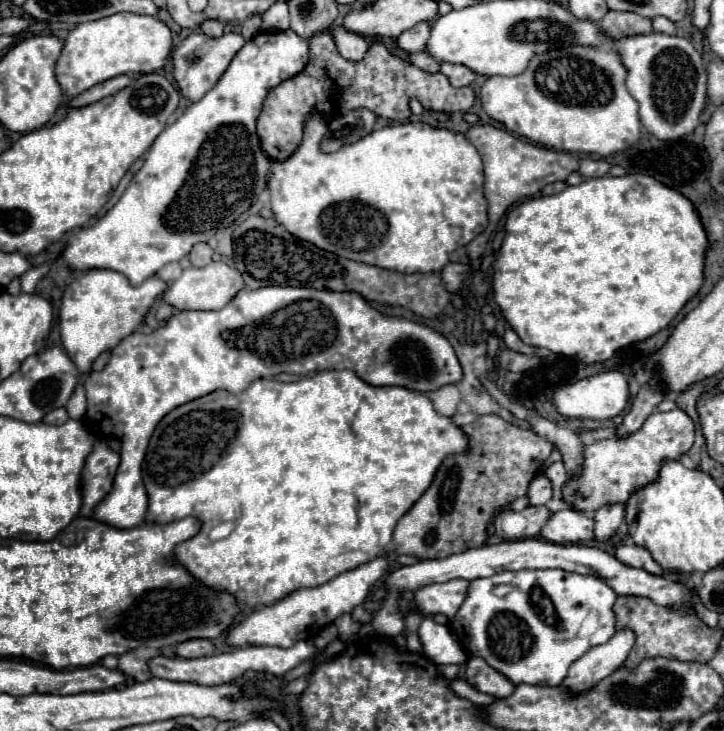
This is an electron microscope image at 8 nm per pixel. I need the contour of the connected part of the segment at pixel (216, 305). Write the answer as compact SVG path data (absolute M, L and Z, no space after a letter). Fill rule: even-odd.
M212 261L200 269L196 267L184 269L182 275L172 285L168 285L168 289L162 295L162 301L180 311L208 311L208 309L216 311L222 309L242 287L244 281L234 267L230 267L224 261Z

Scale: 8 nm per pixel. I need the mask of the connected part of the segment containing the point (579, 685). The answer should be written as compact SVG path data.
M618 629L604 645L598 645L590 649L586 655L582 655L570 667L568 677L564 679L562 685L568 685L572 693L588 691L592 685L608 677L626 661L634 641L636 641L636 635L630 629Z

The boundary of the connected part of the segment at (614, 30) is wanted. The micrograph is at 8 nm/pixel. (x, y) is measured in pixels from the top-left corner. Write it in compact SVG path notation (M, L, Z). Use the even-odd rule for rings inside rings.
M608 11L600 21L598 27L604 35L610 39L640 35L640 33L652 33L652 21L646 17L640 17L636 13L628 11Z

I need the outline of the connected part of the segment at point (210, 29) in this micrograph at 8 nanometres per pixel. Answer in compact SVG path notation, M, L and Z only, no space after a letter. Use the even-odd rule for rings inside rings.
M208 19L200 25L200 31L208 37L222 37L224 35L224 23L216 21L216 19Z

